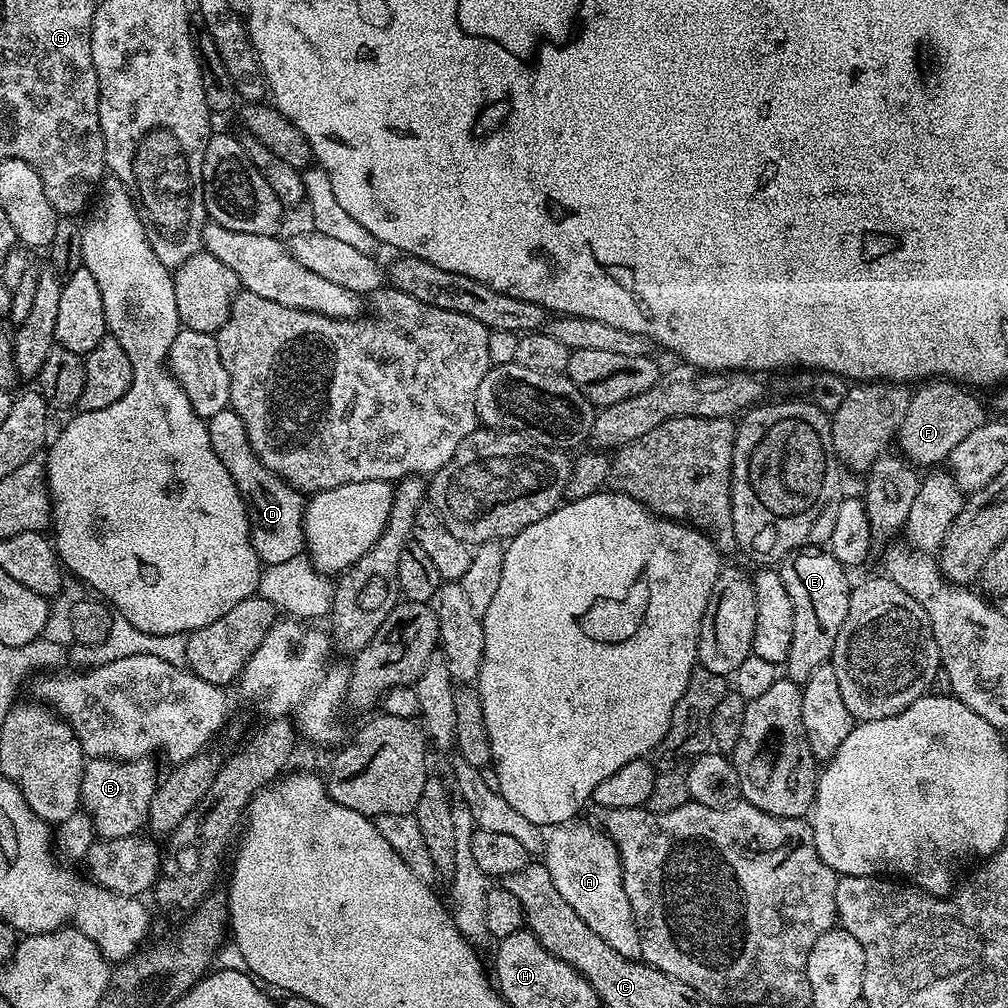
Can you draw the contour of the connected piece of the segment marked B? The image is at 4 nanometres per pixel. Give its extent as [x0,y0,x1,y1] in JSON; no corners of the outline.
[81,757,158,840]

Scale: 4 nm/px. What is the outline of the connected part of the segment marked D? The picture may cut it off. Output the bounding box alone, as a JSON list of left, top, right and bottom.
[207,406,305,565]

